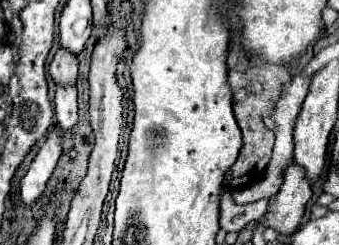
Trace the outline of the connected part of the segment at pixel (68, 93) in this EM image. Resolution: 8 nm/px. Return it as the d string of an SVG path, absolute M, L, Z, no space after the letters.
M66 84L56 88L54 112L60 130L70 130L78 122L78 88L76 84Z

